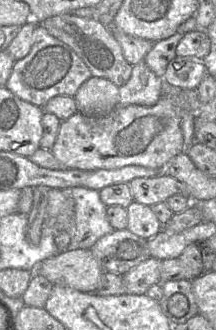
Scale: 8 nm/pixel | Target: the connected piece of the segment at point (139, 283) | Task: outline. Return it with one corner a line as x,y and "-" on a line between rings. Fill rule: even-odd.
150,257
123,274
125,294
145,294
150,286
161,283
161,262
160,259

